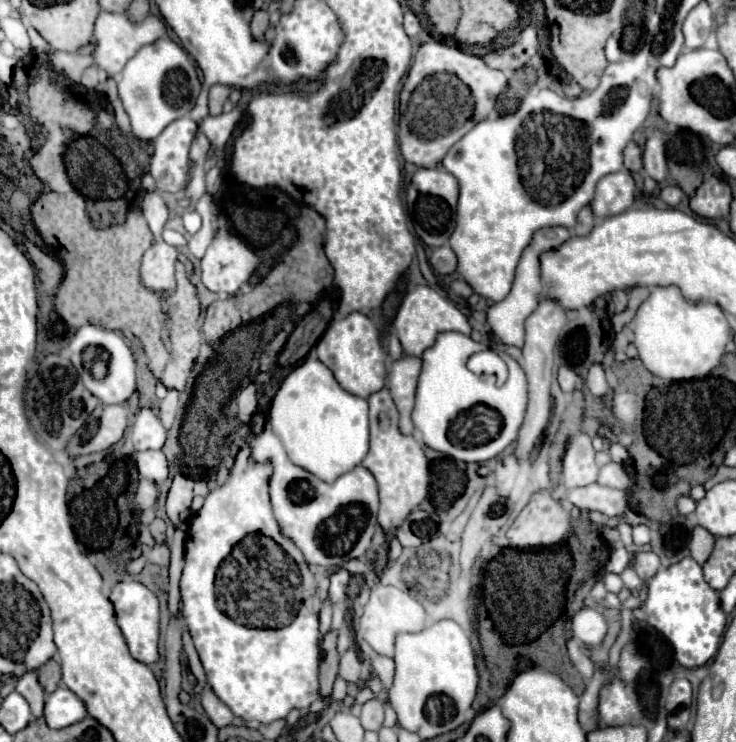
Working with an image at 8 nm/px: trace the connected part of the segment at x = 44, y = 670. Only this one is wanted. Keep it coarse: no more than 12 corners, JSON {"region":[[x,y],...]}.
{"region":[[56,659],[44,663],[38,683],[44,693],[54,693],[62,683]]}

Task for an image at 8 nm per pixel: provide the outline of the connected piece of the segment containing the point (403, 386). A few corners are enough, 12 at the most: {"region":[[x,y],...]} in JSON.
{"region":[[408,357],[390,367],[388,389],[400,429],[414,433],[410,413],[422,359]]}

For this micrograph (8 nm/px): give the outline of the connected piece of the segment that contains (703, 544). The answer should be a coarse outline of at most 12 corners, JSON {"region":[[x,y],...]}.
{"region":[[694,527],[692,559],[700,565],[710,557],[716,539],[708,529]]}

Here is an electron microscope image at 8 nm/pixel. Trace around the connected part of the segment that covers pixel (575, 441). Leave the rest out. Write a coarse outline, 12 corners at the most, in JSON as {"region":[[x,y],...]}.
{"region":[[570,437],[562,461],[566,487],[598,479],[592,437]]}

